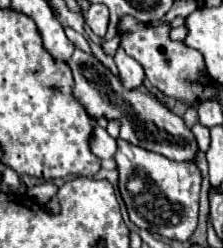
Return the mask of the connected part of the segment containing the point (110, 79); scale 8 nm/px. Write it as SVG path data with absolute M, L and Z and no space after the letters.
M74 49L72 57L68 59L68 67L74 75L74 97L84 105L88 115L94 117L108 117L108 119L120 119L120 139L144 147L148 151L166 155L174 161L194 161L198 153L198 143L190 131L190 127L184 125L182 117L168 111L160 101L150 97L146 91L128 91L122 87L120 79L106 69L94 55L84 53L80 49Z

